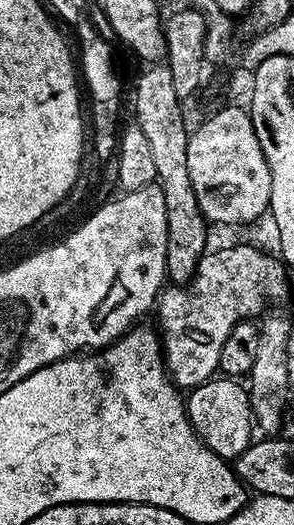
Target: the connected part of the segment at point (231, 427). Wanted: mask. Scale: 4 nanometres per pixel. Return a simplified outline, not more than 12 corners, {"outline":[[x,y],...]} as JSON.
{"outline":[[213,376],[187,391],[194,432],[219,458],[252,445],[243,381]]}

